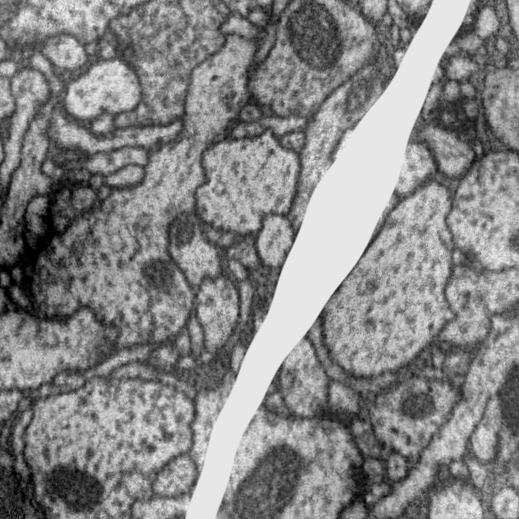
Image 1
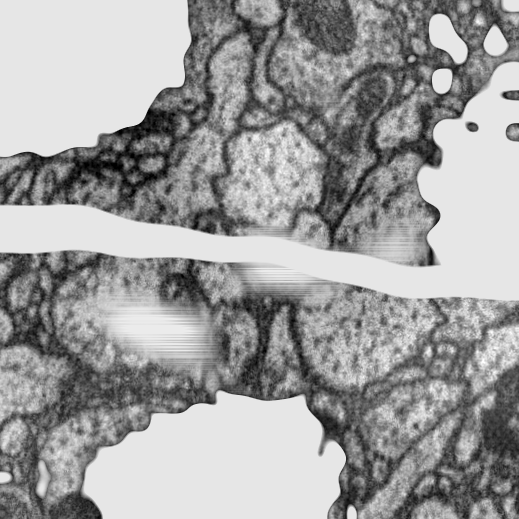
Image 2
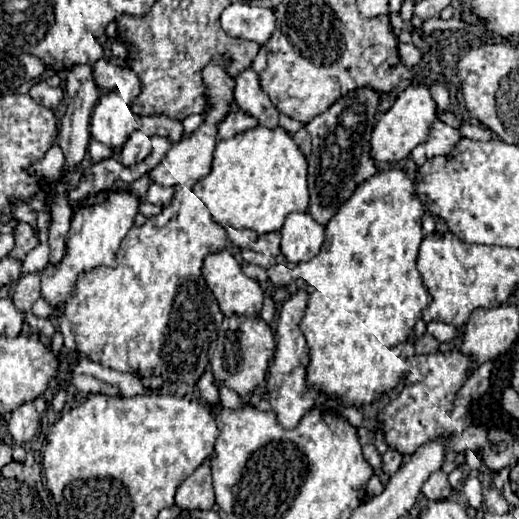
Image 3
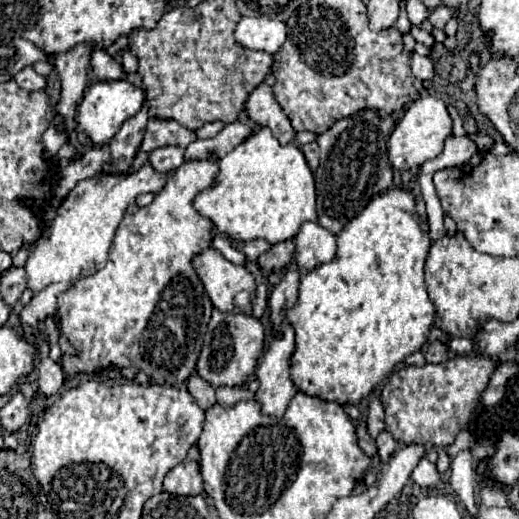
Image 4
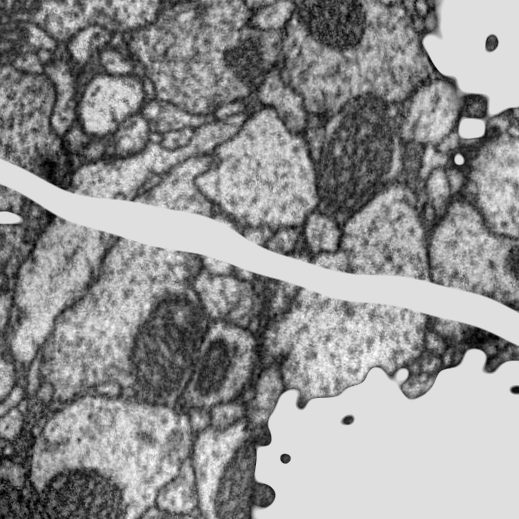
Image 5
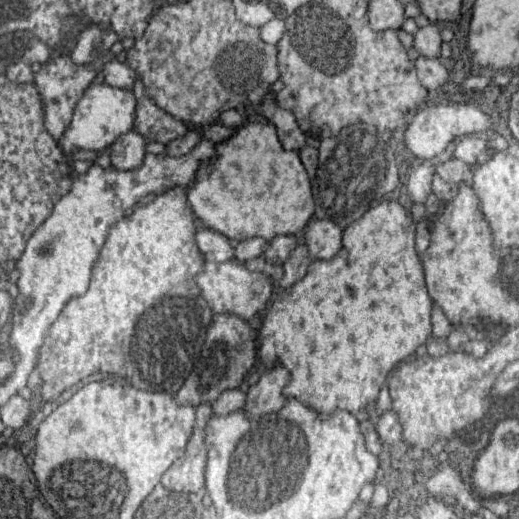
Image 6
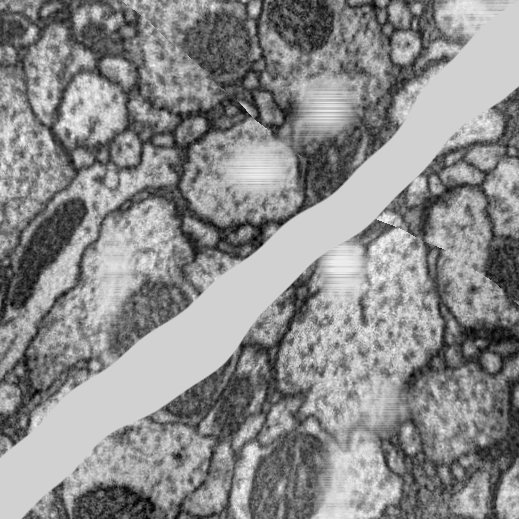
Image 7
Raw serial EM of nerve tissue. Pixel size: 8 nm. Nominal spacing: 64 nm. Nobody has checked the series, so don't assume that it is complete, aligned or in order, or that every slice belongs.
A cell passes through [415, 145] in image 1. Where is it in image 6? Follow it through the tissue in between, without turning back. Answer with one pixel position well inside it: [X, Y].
[435, 127]

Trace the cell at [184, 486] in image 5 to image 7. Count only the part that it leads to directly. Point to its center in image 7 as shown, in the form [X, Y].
[212, 497]

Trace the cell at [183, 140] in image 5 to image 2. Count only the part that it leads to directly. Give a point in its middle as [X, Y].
[151, 144]

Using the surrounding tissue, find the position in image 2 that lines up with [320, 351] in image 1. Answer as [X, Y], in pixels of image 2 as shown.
[303, 357]

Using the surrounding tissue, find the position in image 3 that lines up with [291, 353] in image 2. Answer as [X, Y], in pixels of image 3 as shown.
[302, 353]

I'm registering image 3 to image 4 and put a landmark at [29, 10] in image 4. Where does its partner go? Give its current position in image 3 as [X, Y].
[39, 22]

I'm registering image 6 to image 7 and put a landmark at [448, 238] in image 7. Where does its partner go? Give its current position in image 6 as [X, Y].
[453, 241]

